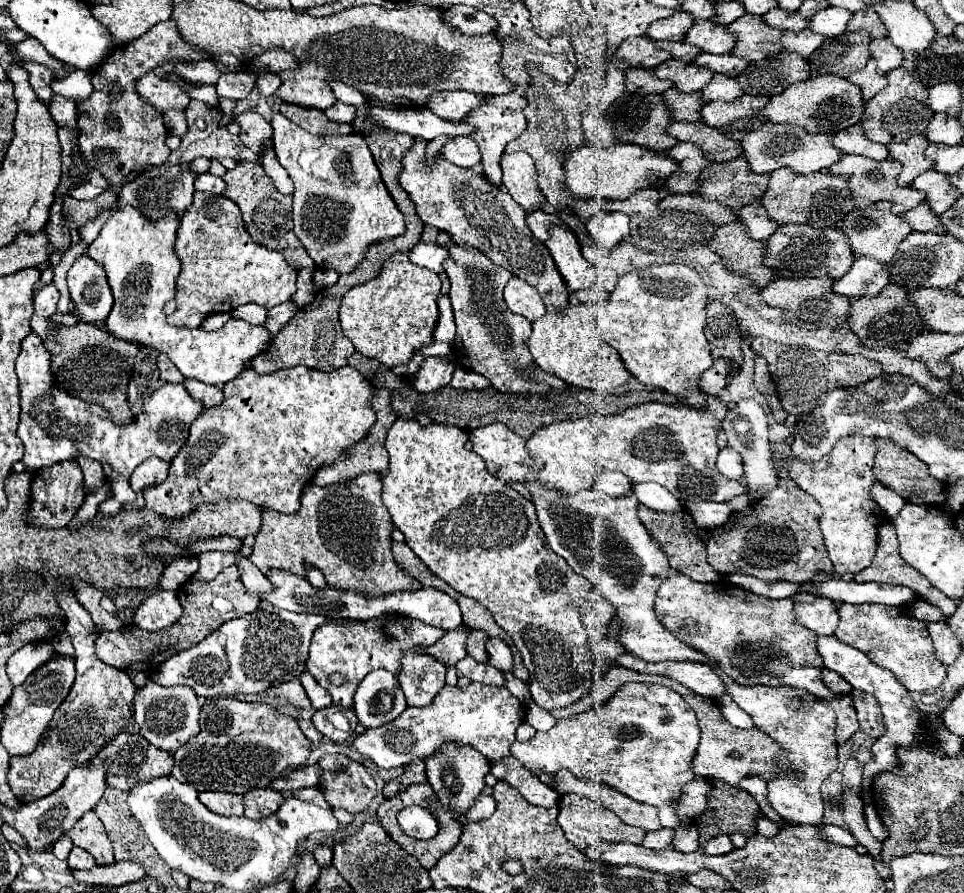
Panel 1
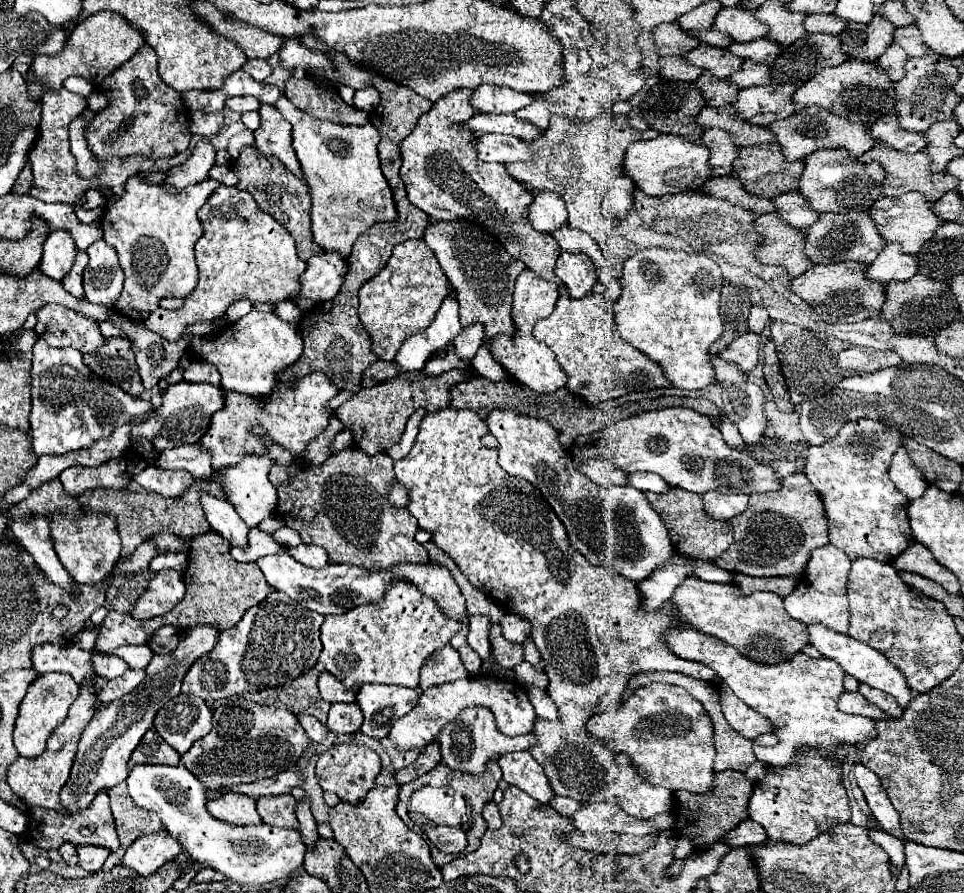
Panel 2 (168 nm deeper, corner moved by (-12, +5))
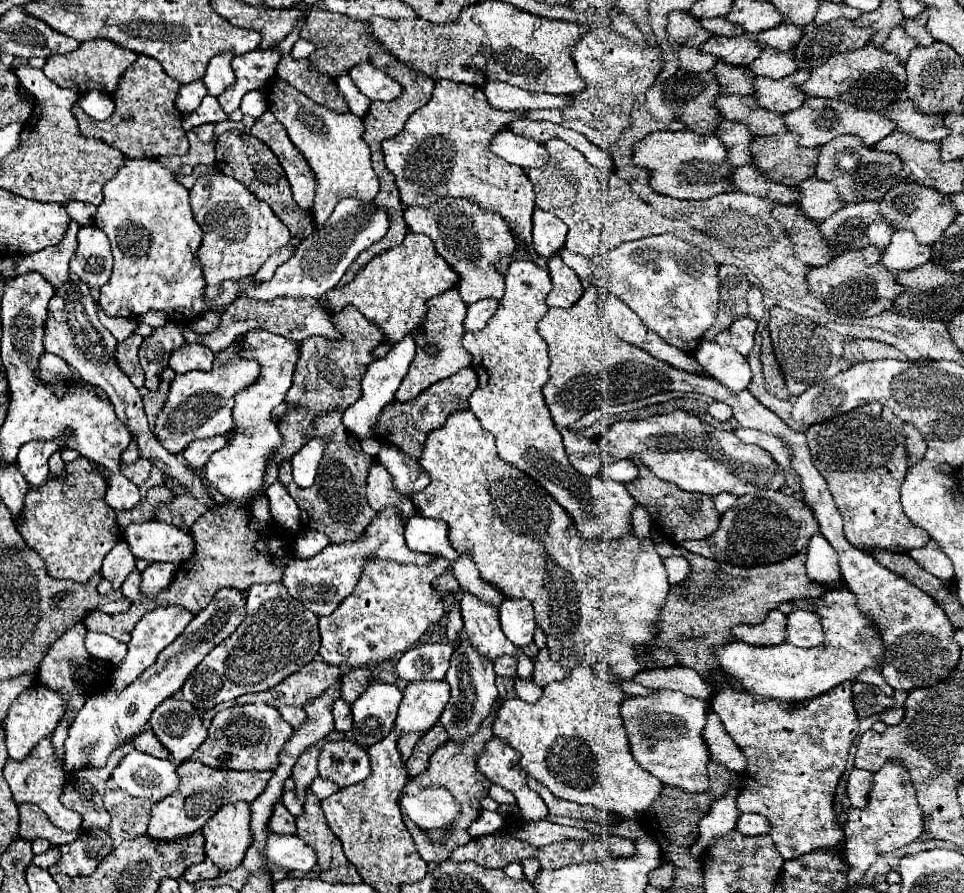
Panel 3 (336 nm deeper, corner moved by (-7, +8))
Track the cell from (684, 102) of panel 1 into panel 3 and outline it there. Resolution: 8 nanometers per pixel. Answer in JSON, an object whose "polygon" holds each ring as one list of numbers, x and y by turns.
{"polygon":[[716,62,716,66,712,68,712,74,720,84,720,96,754,94,754,88,752,88,754,78,748,76,744,66,728,66,724,62]]}

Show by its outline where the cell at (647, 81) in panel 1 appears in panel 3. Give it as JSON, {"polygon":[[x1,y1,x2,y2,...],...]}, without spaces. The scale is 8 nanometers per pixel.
{"polygon":[[680,46,676,50,676,56,678,56,680,70,684,72,704,72,704,70,710,70,718,62,716,56,702,54,698,48,688,48,688,46]]}

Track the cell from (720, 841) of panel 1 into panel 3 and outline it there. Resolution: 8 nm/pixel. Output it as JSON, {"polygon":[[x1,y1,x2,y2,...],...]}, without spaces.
{"polygon":[[742,814,736,822,736,830,744,836,768,834,768,820,764,820,760,814]]}

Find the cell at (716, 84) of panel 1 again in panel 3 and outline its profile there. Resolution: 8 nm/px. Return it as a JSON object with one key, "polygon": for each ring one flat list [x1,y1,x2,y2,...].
{"polygon":[[764,48,760,56,750,66,746,66,746,70,750,76,784,78,796,72,796,64,792,60,792,54,788,52,776,52,772,48]]}

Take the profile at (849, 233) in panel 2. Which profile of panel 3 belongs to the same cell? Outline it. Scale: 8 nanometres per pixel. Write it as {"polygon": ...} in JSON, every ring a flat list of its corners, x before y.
{"polygon":[[860,202,860,204,846,204,838,212,834,212,828,220,820,222,820,234,824,236,826,244,836,252,850,252,850,250,862,250,866,246,884,248,892,236,892,228,888,228,886,220,878,212,878,202]]}

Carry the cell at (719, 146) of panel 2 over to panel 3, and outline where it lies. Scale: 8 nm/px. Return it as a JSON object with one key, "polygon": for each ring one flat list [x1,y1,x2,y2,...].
{"polygon":[[724,120,718,126,716,136,724,142,724,146,728,150,728,162,732,166,750,164,750,148,748,146,754,140,754,134,750,134,746,124]]}

